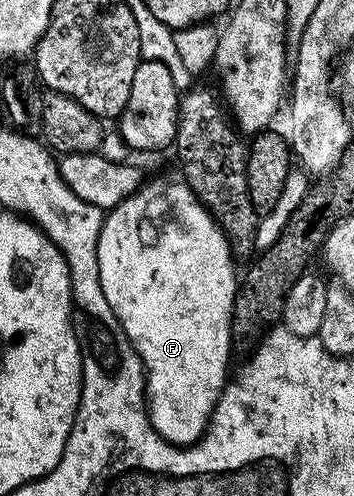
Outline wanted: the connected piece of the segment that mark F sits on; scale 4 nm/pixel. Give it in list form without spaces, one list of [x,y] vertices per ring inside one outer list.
[[[156,179],[153,183],[145,182],[137,188],[135,194],[126,197],[109,210],[103,216],[101,232],[98,233],[97,243],[98,275],[101,278],[102,291],[106,295],[110,309],[119,323],[119,330],[124,331],[126,338],[132,342],[131,350],[144,362],[146,372],[146,406],[148,408],[148,420],[152,422],[152,428],[168,443],[175,447],[191,447],[204,436],[204,430],[208,427],[210,417],[216,408],[216,402],[224,391],[224,385],[229,378],[228,355],[233,354],[232,349],[232,302],[238,290],[237,264],[234,262],[232,244],[228,242],[223,229],[219,227],[215,219],[198,201],[198,197],[188,184],[183,181],[167,183],[164,179]]]

